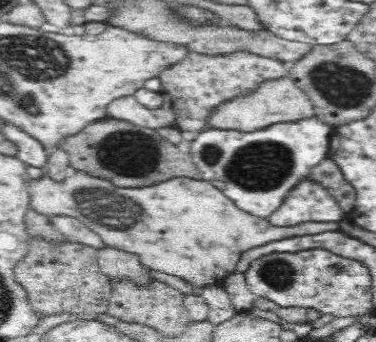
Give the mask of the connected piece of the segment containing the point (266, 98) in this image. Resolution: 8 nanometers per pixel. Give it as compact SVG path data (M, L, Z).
M289 77L263 80L253 91L239 94L216 105L207 119L207 126L216 129L240 129L253 131L264 128L276 121L293 121L300 117L309 117L316 113L309 98L300 90Z

